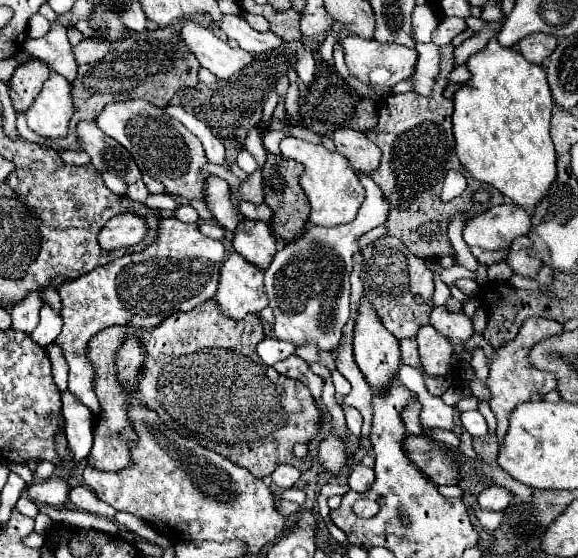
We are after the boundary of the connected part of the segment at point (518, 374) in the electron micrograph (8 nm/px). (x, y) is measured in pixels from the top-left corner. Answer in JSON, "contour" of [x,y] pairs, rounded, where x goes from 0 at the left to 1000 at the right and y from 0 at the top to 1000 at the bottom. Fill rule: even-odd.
{"contour":[[[908,606],[905,609],[884,609],[877,616],[870,616],[867,624],[856,627],[853,642],[846,645],[846,674],[843,674],[843,695],[849,703],[849,735],[860,749],[860,785],[863,785],[863,799],[874,785],[874,774],[881,767],[881,742],[891,735],[891,728],[905,724],[905,720],[915,720],[915,717],[936,717],[946,703],[960,699],[964,695],[964,681],[957,670],[950,667],[936,667],[929,659],[922,659],[915,652],[915,627],[919,627],[919,609],[912,613]]]}

